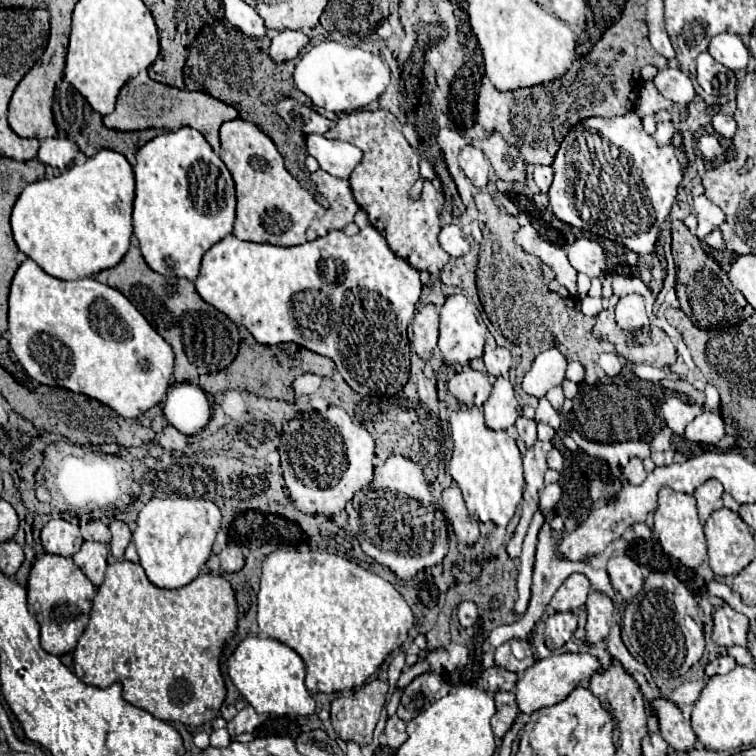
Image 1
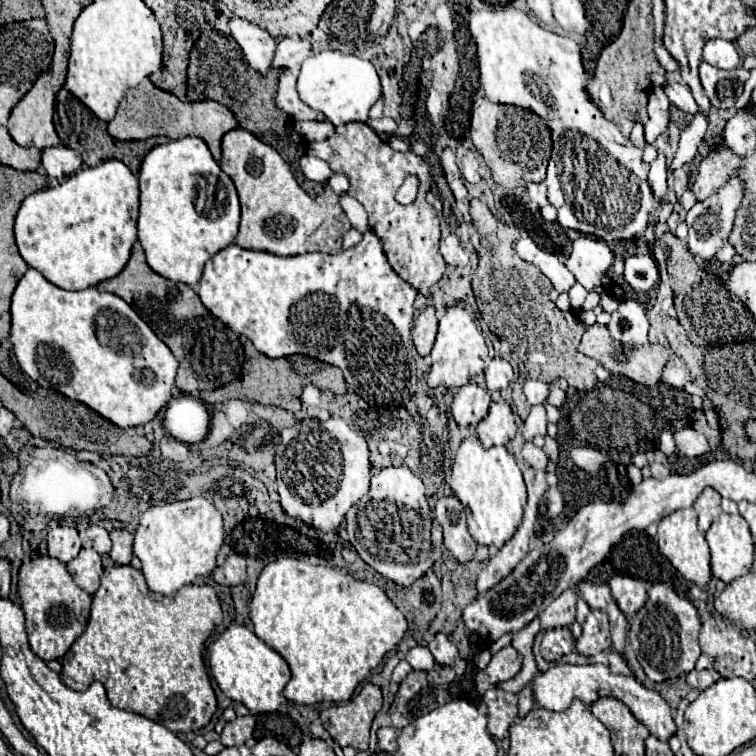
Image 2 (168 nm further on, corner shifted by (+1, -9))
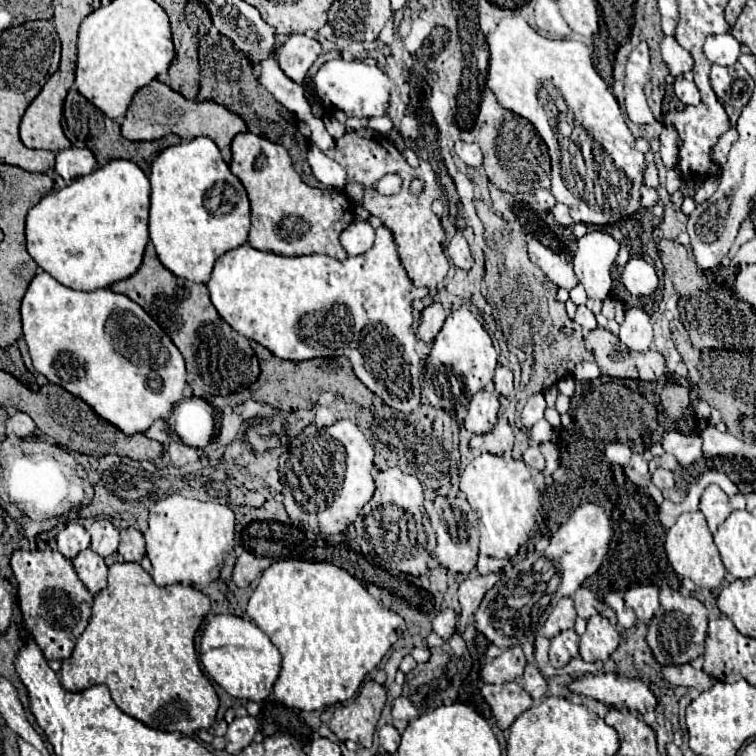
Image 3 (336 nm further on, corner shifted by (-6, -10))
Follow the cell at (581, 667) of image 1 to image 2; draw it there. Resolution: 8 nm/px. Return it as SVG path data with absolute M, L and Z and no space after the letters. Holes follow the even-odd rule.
M595 663L595 665L555 665L555 667L547 669L545 673L539 673L531 685L533 685L533 701L537 703L537 707L549 709L549 711L565 711L573 699L581 699L585 705L591 705L599 697L607 695L607 697L621 699L631 709L631 713L649 729L649 733L655 735L659 741L667 743L677 731L677 725L673 721L673 711L659 693L643 687L631 675L627 677L627 675L611 673L611 669L601 663Z

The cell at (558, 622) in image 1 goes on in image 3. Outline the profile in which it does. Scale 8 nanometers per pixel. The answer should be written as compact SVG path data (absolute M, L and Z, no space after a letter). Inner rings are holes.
M564 630L552 638L550 664L554 668L566 666L574 656L578 656L578 634L574 630Z

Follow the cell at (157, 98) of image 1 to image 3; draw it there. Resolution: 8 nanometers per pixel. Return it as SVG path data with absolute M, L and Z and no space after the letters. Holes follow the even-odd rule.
M154 80L150 84L146 84L142 90L136 92L136 96L132 98L132 104L128 106L128 114L122 122L122 136L126 140L158 140L166 134L178 134L184 140L192 140L198 136L208 136L216 142L216 146L222 152L222 158L226 162L230 162L232 154L230 154L230 142L236 134L246 132L246 124L244 120L230 112L228 108L216 104L216 102L194 102L194 100L186 100L182 94L178 94L176 90L172 90L170 86Z

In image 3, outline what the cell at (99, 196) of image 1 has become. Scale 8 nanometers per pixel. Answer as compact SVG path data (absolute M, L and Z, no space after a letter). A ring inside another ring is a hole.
M110 160L70 186L46 194L26 218L28 254L60 284L92 292L130 278L148 244L148 176L130 160Z

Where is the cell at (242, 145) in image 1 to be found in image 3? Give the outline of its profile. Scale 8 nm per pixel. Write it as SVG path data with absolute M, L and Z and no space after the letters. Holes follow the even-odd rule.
M252 132L238 134L232 142L230 170L240 178L250 196L252 228L248 234L248 244L252 248L284 256L328 254L336 260L348 258L338 236L354 220L352 202L340 190L318 190L304 184L284 146Z

